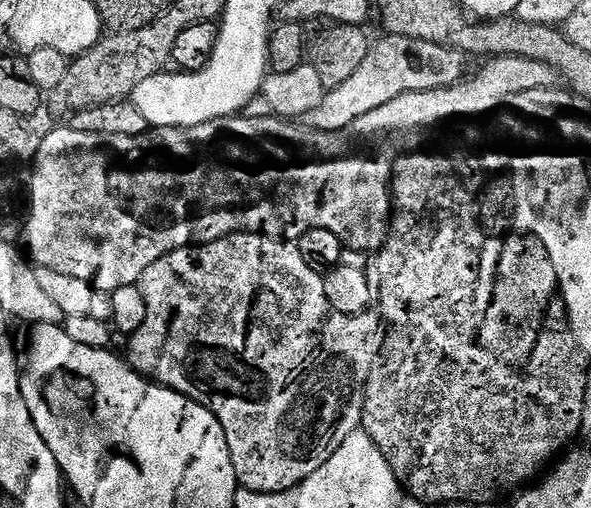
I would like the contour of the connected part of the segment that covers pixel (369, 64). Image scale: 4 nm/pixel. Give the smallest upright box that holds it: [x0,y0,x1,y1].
[304,35,468,132]

